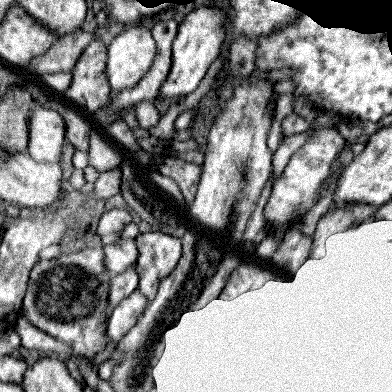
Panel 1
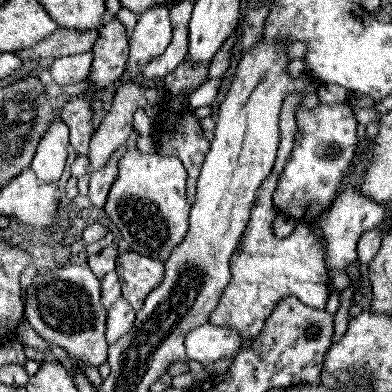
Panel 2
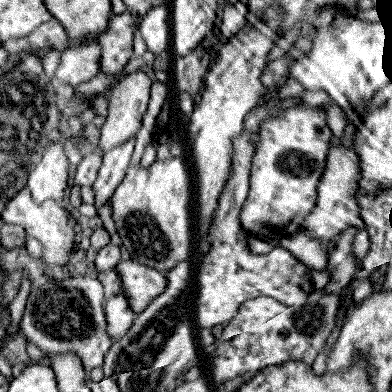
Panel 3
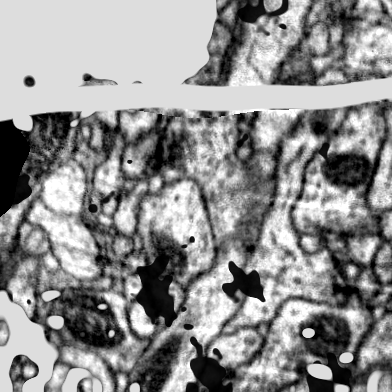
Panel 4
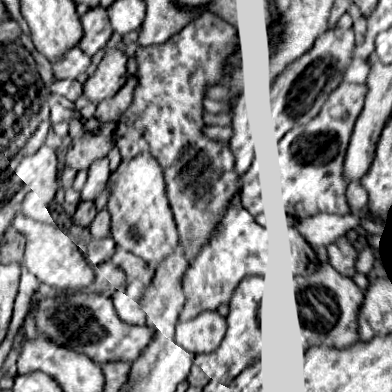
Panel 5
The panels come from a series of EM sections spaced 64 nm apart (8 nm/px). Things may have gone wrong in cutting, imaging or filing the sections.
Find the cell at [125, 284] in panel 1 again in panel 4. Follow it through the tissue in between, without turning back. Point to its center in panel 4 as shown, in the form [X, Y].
[136, 285]

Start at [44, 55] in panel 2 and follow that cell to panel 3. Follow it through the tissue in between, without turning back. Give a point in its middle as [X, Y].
[51, 35]

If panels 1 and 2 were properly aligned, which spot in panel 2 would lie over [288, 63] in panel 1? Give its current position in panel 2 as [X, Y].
[286, 44]

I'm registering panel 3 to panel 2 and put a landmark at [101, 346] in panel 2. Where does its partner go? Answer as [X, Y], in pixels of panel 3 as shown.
[94, 352]

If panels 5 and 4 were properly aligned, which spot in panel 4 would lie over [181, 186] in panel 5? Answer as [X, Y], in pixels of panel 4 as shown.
[223, 215]

